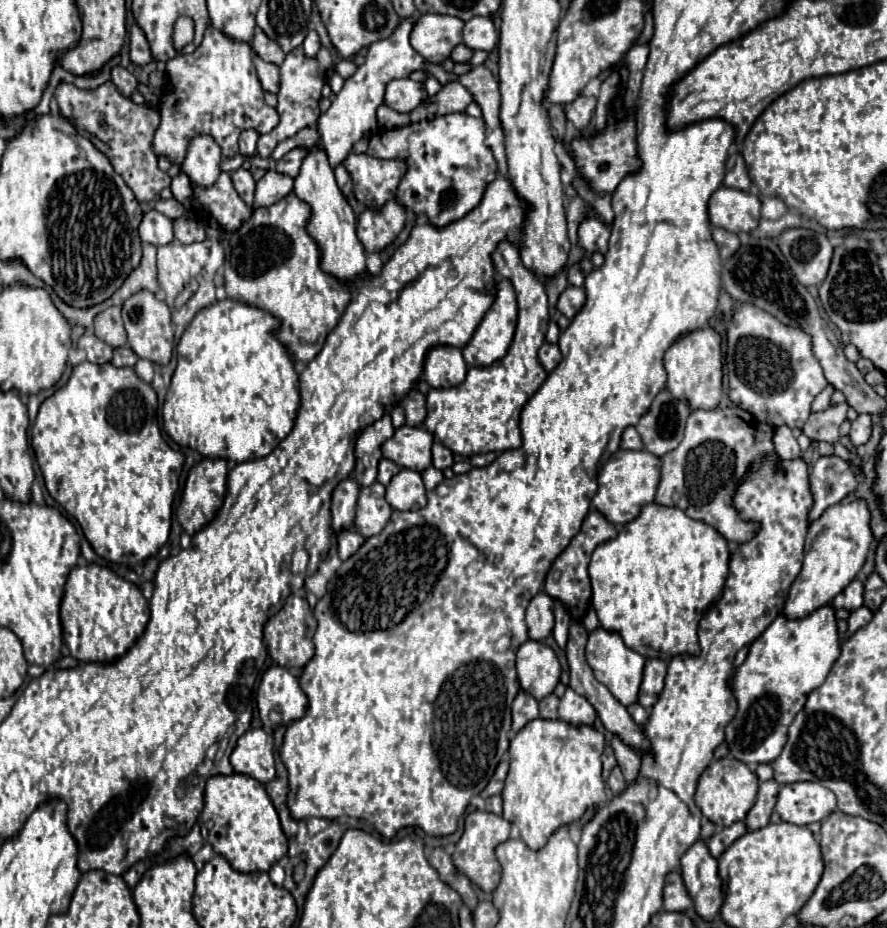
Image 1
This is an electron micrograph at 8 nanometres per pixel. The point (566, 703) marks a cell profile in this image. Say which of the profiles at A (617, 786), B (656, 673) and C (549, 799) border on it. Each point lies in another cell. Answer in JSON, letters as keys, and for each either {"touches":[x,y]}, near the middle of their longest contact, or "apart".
{"A":"apart","B":"apart","C":{"touches":[574,723]}}

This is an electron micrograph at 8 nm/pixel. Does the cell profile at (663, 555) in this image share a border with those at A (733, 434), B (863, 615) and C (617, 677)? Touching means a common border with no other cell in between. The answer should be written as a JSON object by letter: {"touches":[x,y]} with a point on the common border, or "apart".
{"A":{"touches":[695,519]},"B":"apart","C":{"touches":[623,640]}}

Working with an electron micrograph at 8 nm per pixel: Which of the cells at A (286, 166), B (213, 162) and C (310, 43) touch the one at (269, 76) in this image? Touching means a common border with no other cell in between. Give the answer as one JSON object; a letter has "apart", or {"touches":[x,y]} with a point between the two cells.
{"A":"apart","B":"apart","C":"apart"}

